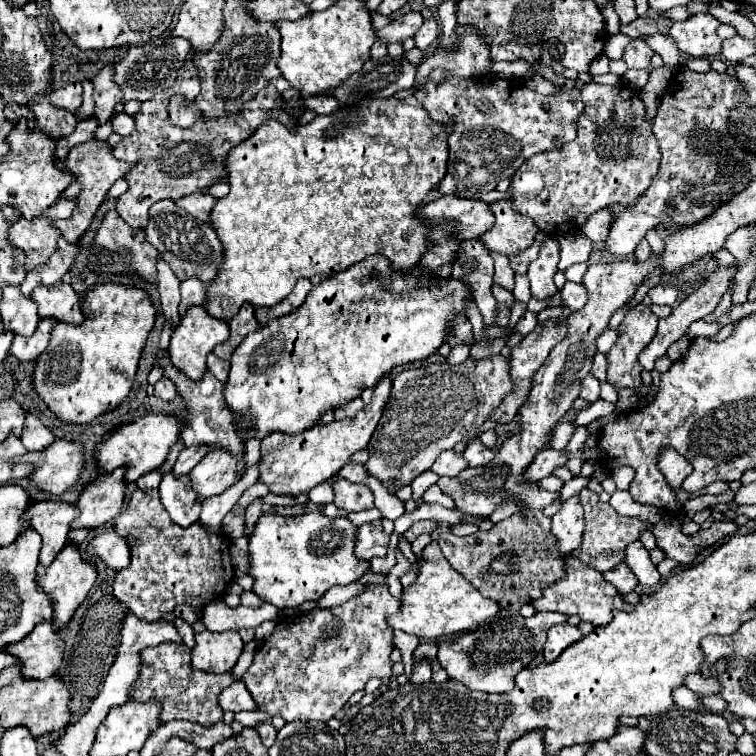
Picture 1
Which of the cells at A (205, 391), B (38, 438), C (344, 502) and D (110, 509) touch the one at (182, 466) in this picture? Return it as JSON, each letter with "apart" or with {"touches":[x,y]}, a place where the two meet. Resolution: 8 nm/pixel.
{"A":{"touches":[198,443]},"B":"apart","C":"apart","D":"apart"}

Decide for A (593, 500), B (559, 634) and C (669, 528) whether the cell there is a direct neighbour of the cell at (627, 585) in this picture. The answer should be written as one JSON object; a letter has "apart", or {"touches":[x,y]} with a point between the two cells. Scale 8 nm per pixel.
{"A":{"touches":[613,567]},"B":"apart","C":"apart"}

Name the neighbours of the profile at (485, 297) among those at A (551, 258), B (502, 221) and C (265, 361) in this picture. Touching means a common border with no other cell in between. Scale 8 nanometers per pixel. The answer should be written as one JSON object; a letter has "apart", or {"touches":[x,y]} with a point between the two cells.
{"A":"apart","B":{"touches":[484,244]},"C":{"touches":[463,280]}}

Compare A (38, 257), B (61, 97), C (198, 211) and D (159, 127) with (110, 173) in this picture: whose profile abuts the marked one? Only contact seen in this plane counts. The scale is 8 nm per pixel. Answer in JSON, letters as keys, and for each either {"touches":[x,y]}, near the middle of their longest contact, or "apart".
{"A":{"touches":[57,227]},"B":"apart","C":"apart","D":{"touches":[123,160]}}

